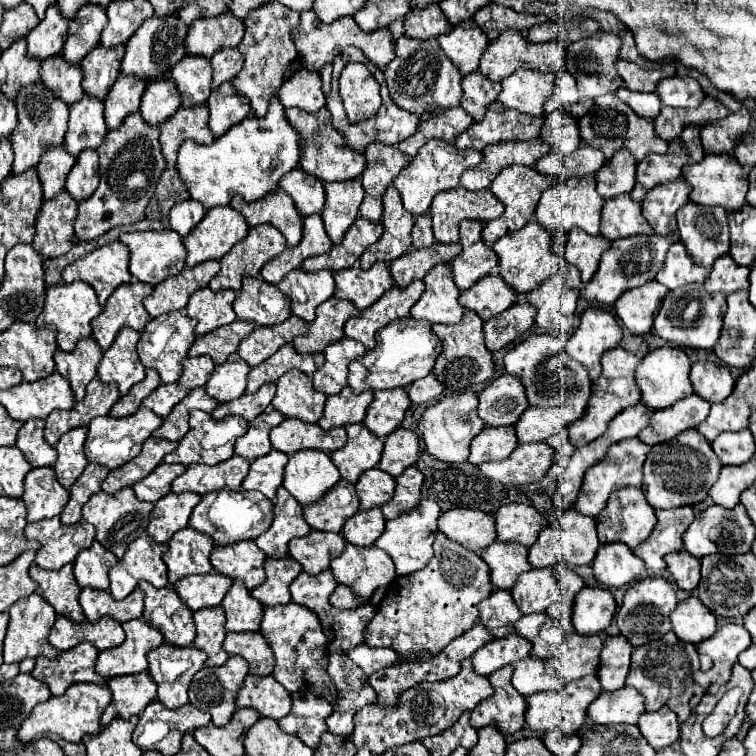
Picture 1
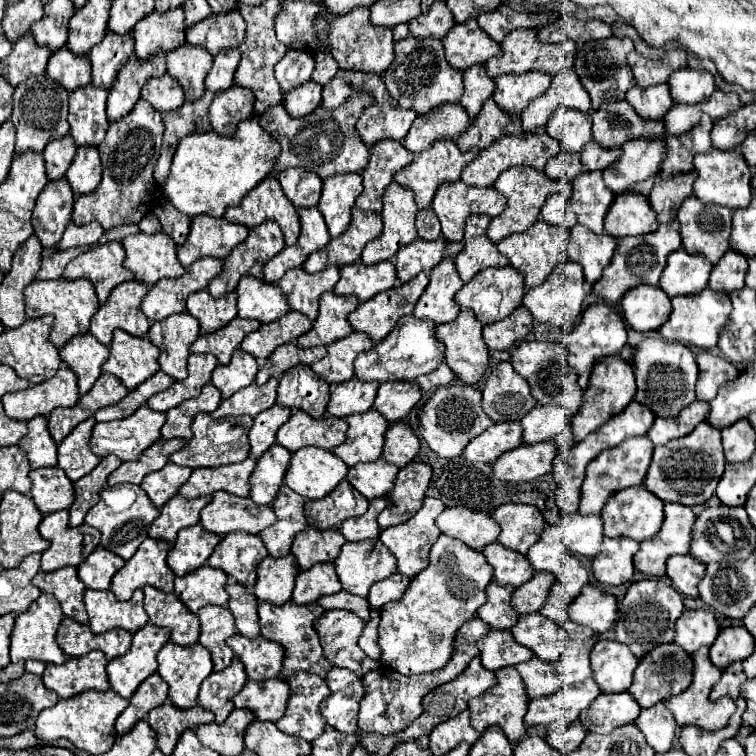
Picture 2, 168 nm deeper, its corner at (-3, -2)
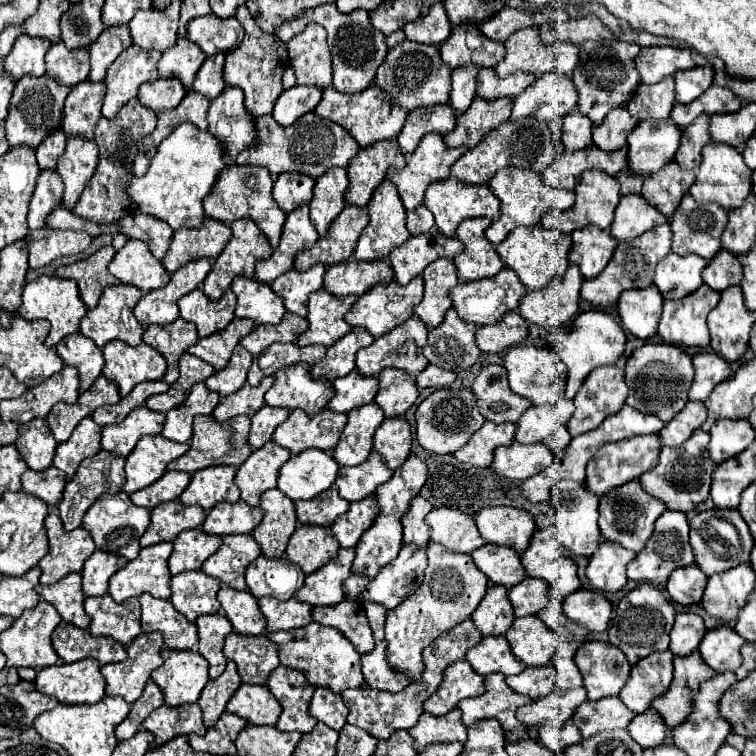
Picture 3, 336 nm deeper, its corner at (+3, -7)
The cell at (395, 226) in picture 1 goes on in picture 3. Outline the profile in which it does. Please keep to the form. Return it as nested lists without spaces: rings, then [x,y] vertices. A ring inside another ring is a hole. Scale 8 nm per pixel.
[[[384,179],[372,193],[372,199],[368,201],[368,213],[370,213],[370,223],[362,231],[358,245],[354,249],[354,259],[358,261],[372,261],[372,259],[386,259],[392,249],[400,247],[408,237],[406,229],[406,209],[402,205],[402,199],[398,197],[396,185]]]

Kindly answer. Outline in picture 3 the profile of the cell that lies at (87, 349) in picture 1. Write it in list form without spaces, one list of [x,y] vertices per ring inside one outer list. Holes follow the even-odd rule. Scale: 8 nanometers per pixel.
[[[82,333],[66,335],[58,345],[56,345],[58,355],[62,361],[70,367],[76,367],[80,373],[80,393],[88,391],[96,377],[102,373],[104,367],[104,357],[102,351],[86,339]]]

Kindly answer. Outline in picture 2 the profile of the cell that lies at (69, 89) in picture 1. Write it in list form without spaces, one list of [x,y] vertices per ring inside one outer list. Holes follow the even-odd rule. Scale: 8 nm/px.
[[[60,48],[60,50],[52,52],[48,66],[46,66],[46,74],[54,82],[62,84],[68,92],[90,84],[88,58],[86,56],[72,56],[72,52],[68,52],[68,48]]]

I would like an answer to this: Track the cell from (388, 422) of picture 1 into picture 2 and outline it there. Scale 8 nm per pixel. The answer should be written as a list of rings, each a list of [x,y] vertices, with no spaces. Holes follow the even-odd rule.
[[[416,382],[382,384],[378,388],[372,408],[376,412],[380,412],[388,420],[388,424],[394,424],[394,422],[404,420],[410,414],[410,410],[416,406],[420,396],[422,396],[422,392]]]

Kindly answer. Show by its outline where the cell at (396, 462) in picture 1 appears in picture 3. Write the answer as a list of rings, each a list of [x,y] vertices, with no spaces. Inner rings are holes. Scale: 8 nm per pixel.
[[[404,417],[384,419],[382,425],[374,431],[374,451],[386,459],[390,469],[398,469],[410,455],[412,433]]]

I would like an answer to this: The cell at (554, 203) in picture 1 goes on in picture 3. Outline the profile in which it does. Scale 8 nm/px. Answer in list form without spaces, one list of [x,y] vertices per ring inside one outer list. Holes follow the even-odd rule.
[[[598,169],[584,171],[582,181],[574,189],[574,193],[576,193],[576,203],[570,209],[546,213],[546,217],[542,217],[540,225],[546,229],[554,229],[558,233],[572,233],[572,231],[586,227],[586,225],[598,225],[600,229],[606,229],[612,223],[614,209],[616,209],[618,199],[620,199],[620,183],[616,177],[612,177],[604,171],[598,171]]]

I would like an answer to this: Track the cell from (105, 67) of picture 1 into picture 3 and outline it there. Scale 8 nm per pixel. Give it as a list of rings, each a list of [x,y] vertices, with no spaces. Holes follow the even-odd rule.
[[[116,25],[102,31],[102,35],[88,47],[90,51],[90,81],[104,81],[110,63],[132,45],[128,25]]]

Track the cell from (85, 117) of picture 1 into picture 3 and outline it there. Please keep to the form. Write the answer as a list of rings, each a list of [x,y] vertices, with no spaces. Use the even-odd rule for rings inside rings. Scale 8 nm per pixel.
[[[82,81],[76,87],[70,89],[66,103],[64,103],[64,117],[62,117],[62,129],[68,137],[84,137],[84,139],[94,139],[94,125],[102,117],[100,107],[104,101],[106,85],[104,83],[94,83],[94,81]]]

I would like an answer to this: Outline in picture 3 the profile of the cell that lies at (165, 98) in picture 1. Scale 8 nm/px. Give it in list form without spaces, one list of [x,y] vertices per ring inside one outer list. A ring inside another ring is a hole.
[[[156,79],[150,83],[144,83],[138,91],[138,101],[142,101],[142,105],[158,111],[164,109],[174,109],[178,107],[178,103],[182,101],[182,97],[186,95],[184,85],[178,79]]]

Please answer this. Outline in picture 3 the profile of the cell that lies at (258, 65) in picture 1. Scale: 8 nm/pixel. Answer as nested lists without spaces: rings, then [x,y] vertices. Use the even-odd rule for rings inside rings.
[[[238,7],[236,11],[236,19],[242,23],[246,35],[244,35],[244,41],[232,49],[230,53],[226,53],[226,63],[224,63],[224,81],[226,85],[234,85],[234,87],[240,87],[244,91],[244,105],[246,109],[254,115],[254,117],[260,117],[260,115],[266,115],[266,113],[272,113],[272,107],[274,107],[274,101],[278,99],[278,95],[284,91],[282,89],[282,73],[286,67],[290,67],[290,59],[288,59],[288,53],[286,53],[286,45],[276,39],[274,35],[270,33],[264,33],[256,21],[250,17],[250,11],[248,7]]]

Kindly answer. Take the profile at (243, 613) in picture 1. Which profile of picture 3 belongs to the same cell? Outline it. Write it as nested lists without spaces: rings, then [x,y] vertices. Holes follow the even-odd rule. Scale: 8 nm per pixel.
[[[222,587],[218,593],[224,615],[240,635],[262,635],[266,629],[266,617],[258,609],[258,599],[250,591],[238,591]]]

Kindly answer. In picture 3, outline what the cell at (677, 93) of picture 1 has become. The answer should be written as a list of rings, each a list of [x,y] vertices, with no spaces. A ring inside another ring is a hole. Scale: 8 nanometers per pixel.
[[[710,65],[692,67],[682,73],[676,73],[676,101],[678,103],[692,103],[710,87],[710,77],[714,79],[714,69]]]

